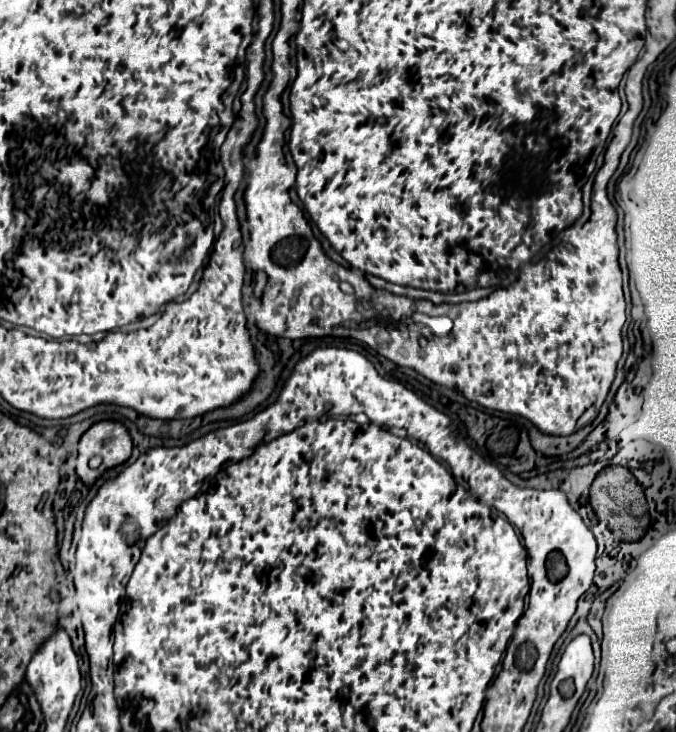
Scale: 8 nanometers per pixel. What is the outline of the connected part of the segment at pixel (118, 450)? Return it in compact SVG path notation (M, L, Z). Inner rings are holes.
M116 421L96 423L82 435L78 443L76 473L86 487L92 487L104 475L104 471L128 461L130 453L132 453L132 439L124 425ZM94 455L102 457L102 465L98 469L88 467L88 461Z

